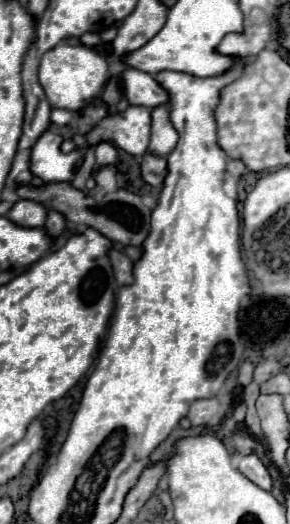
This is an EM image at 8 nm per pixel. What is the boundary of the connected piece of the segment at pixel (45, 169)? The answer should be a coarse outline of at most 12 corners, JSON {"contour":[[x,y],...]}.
{"contour":[[45,132],[33,146],[33,174],[71,180],[81,152],[63,154],[61,136]]}

